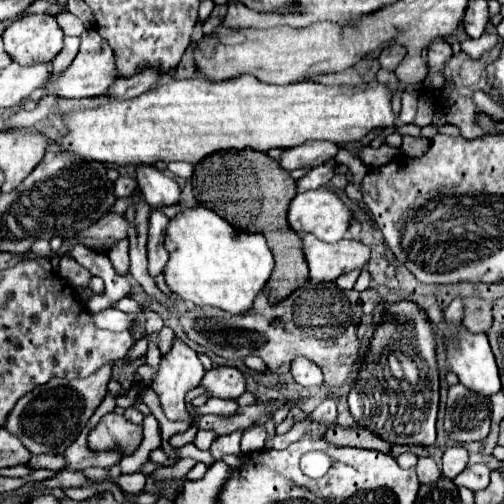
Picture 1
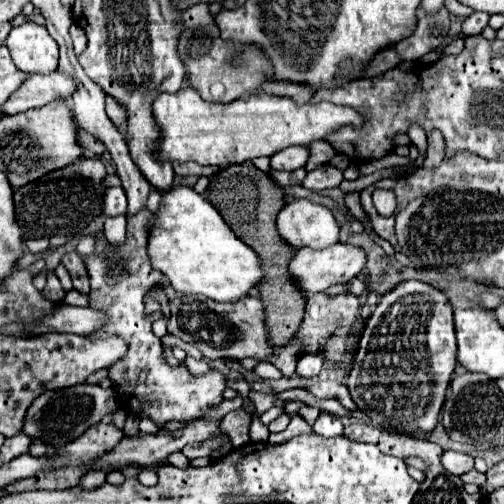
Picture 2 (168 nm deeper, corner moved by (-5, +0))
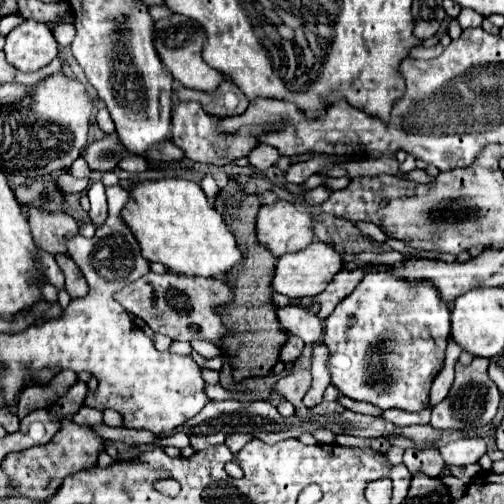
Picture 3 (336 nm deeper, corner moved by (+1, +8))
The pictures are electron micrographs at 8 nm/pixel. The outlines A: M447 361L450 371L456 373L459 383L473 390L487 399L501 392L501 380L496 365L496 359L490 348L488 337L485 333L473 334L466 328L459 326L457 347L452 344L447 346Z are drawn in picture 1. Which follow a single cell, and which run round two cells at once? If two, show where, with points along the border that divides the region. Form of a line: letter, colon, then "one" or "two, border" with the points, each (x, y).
A: one

